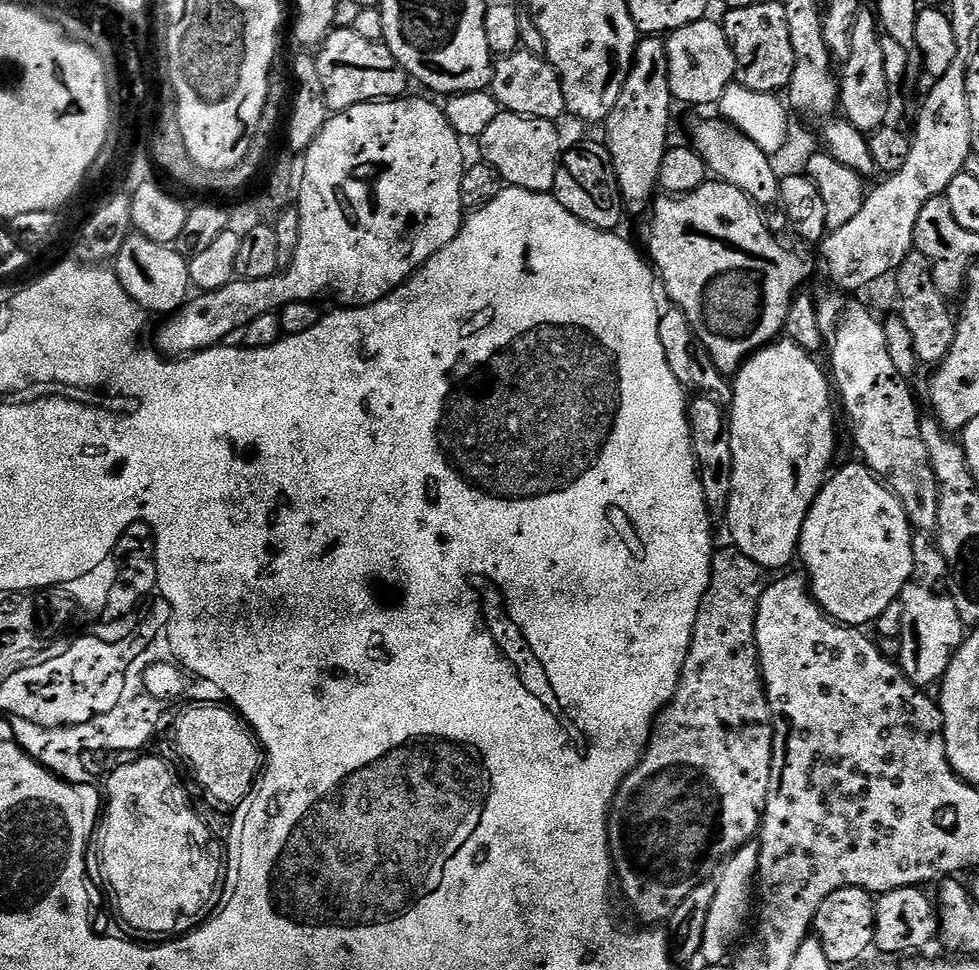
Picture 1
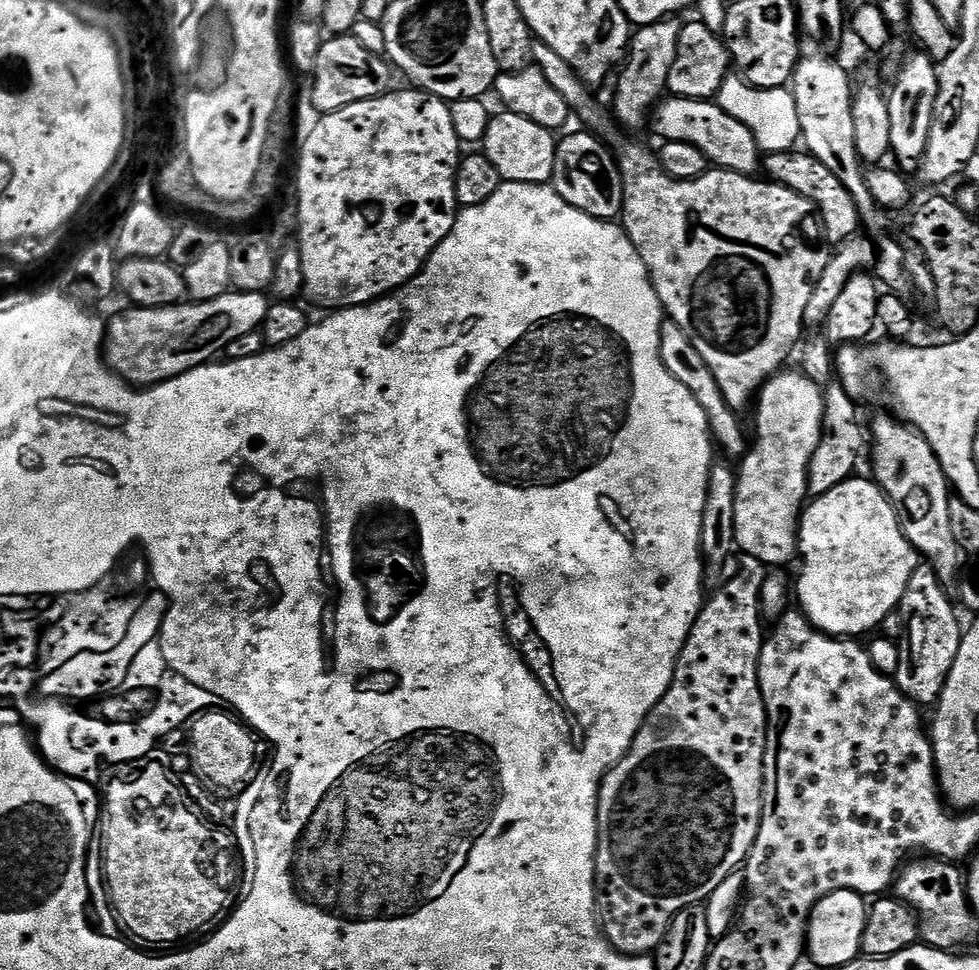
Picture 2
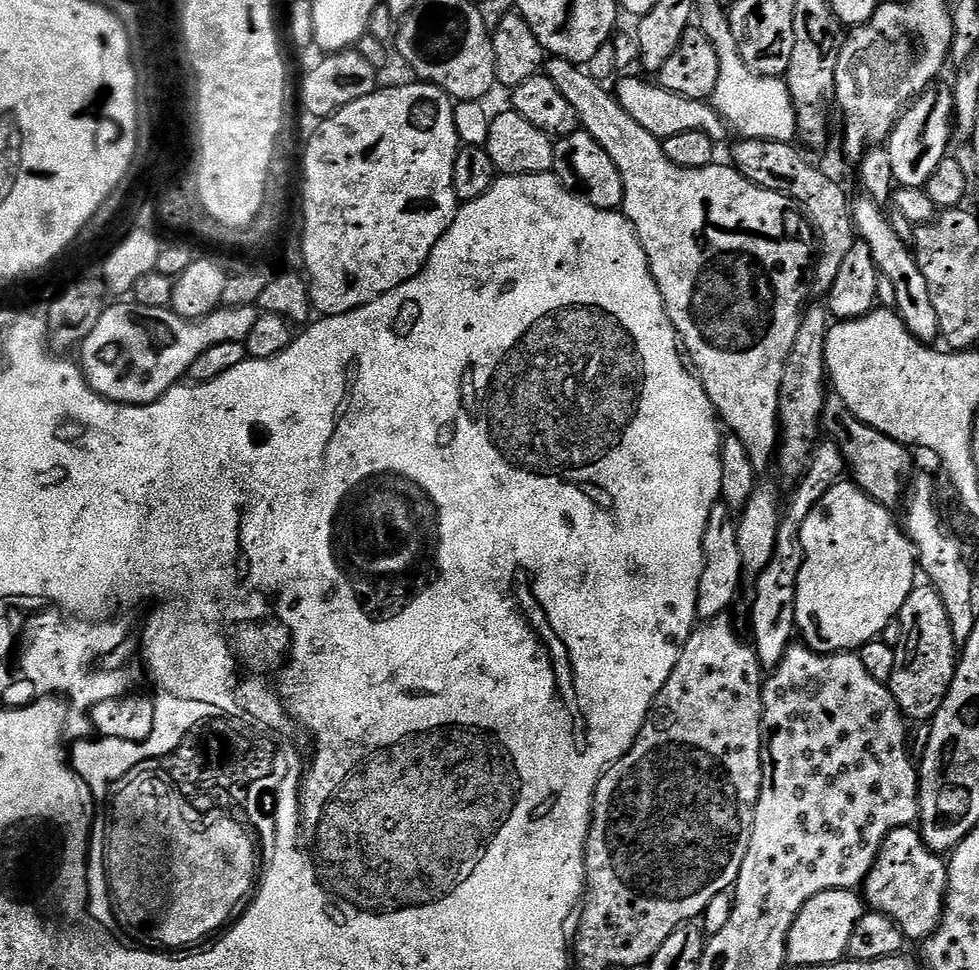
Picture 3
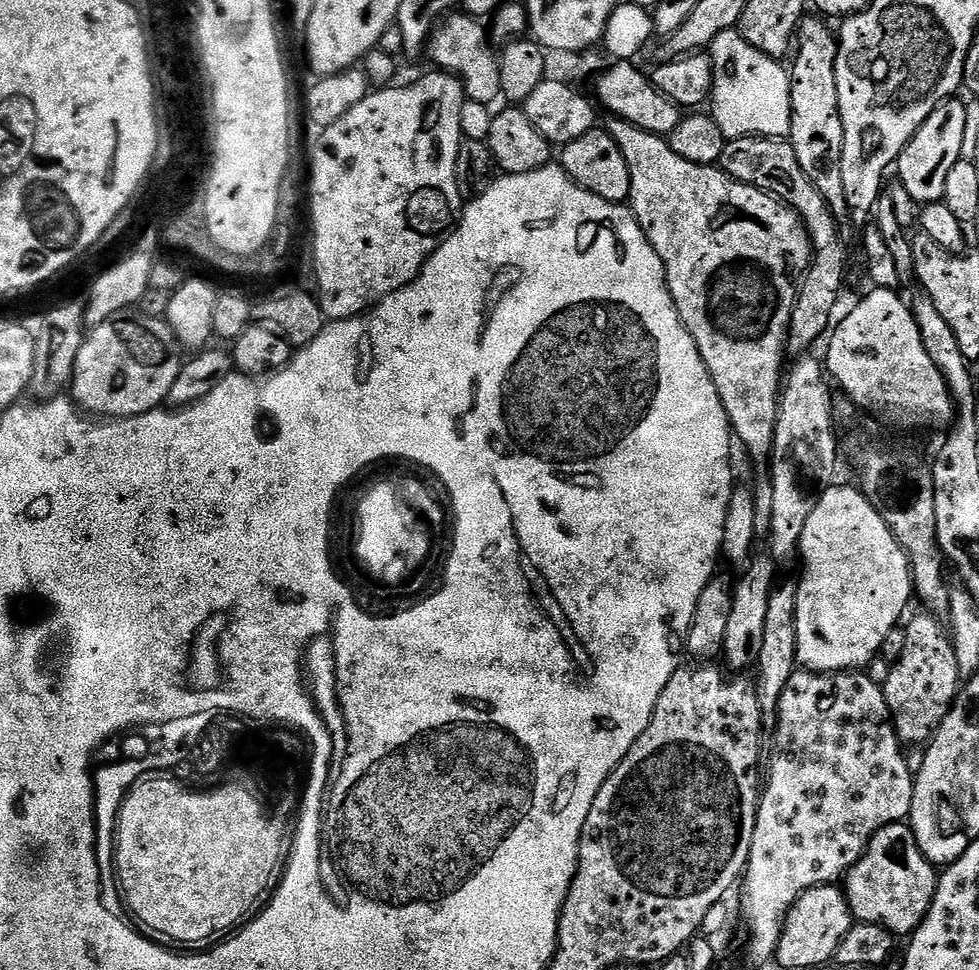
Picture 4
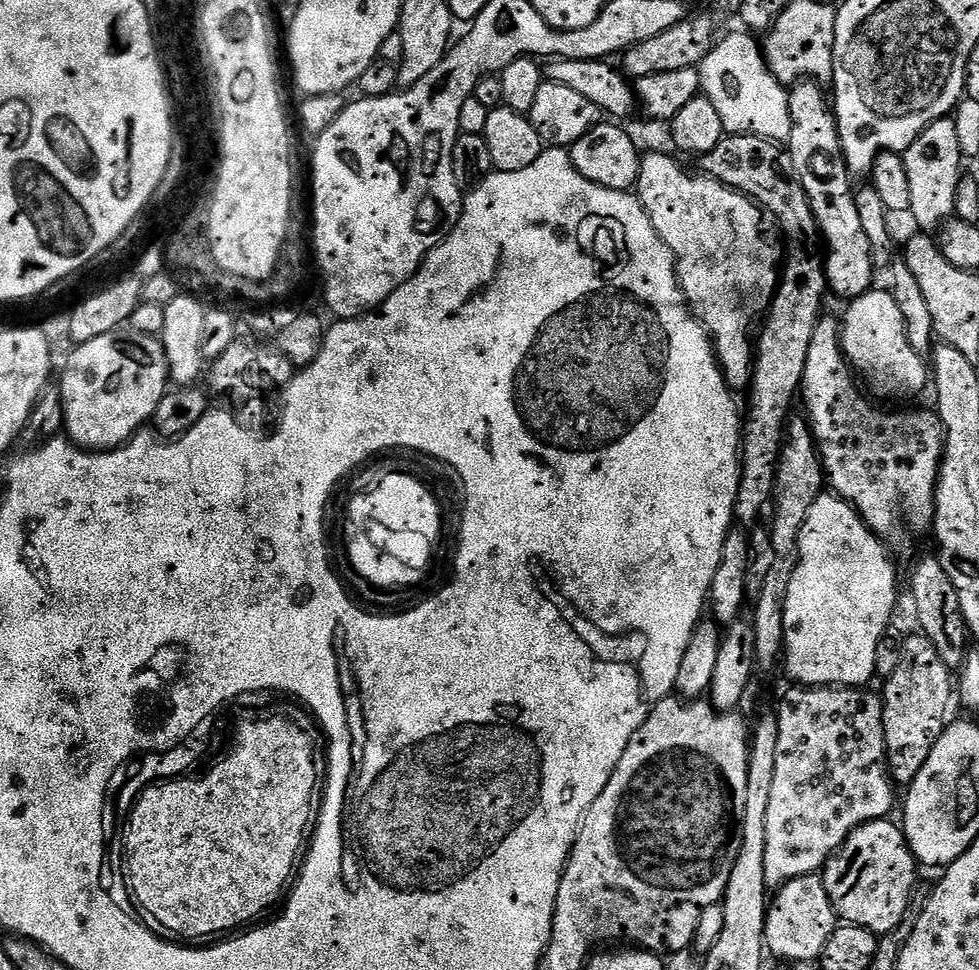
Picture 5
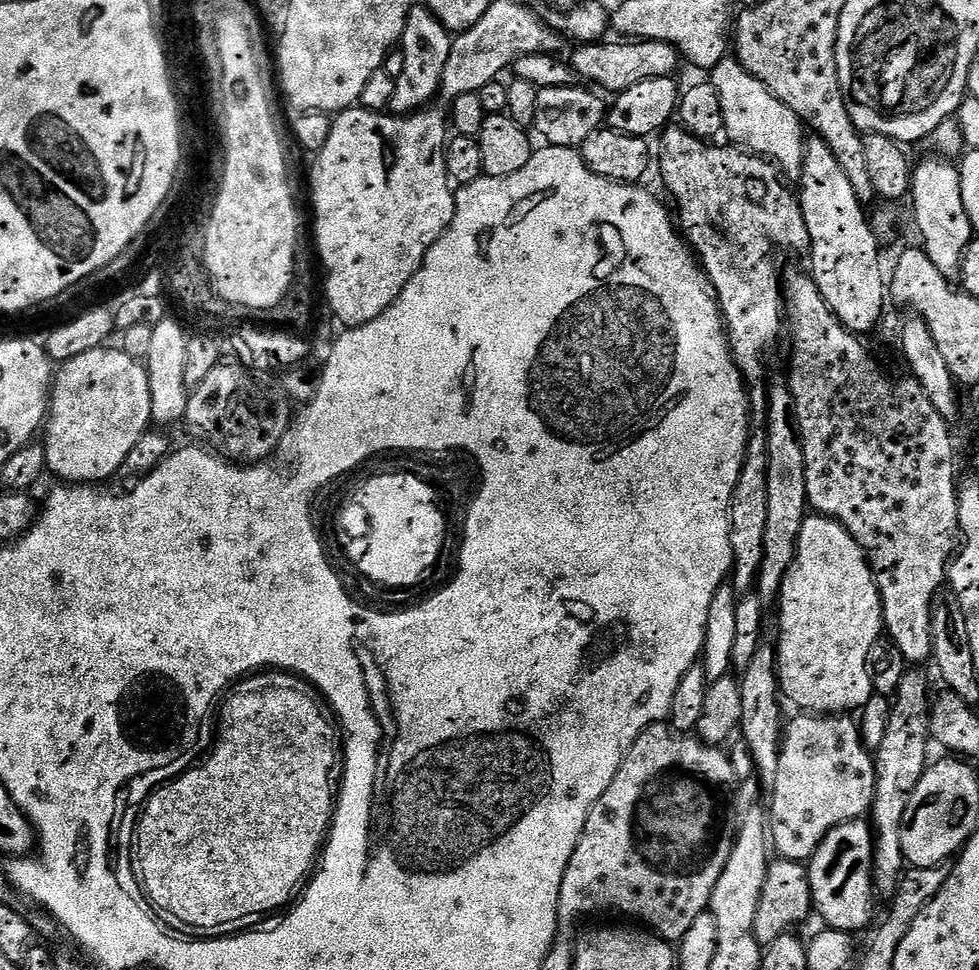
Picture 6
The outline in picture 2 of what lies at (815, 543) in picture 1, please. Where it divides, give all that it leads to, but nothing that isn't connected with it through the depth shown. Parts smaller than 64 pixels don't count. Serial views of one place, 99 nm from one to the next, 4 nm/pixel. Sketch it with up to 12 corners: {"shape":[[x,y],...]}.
{"shape":[[875,479],[803,509],[799,611],[864,638],[922,560]]}

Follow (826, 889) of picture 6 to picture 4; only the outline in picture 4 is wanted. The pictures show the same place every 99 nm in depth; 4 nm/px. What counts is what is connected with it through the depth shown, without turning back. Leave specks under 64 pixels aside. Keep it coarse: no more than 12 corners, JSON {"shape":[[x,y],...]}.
{"shape":[[901,822],[872,835],[842,891],[859,923],[908,938],[937,869]]}

